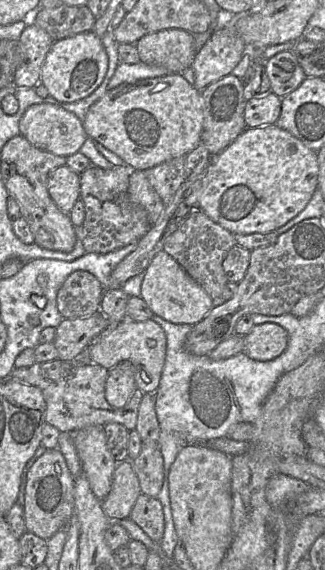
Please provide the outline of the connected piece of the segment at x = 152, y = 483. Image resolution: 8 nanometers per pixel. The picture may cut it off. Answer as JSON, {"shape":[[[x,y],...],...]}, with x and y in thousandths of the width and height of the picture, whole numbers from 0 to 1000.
{"shape":[[[437,775],[434,791],[406,812],[434,865],[483,874],[505,839],[505,809],[486,779]]]}

